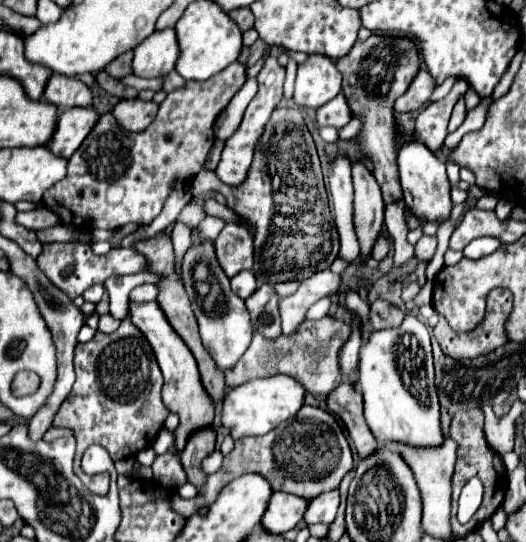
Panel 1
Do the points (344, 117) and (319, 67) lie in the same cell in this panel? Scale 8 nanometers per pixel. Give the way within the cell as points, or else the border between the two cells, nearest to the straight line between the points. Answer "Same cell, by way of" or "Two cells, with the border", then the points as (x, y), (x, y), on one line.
Two cells, with the border (314, 112), (319, 107), (322, 107), (325, 103), (328, 103), (331, 99), (334, 99), (341, 92)

